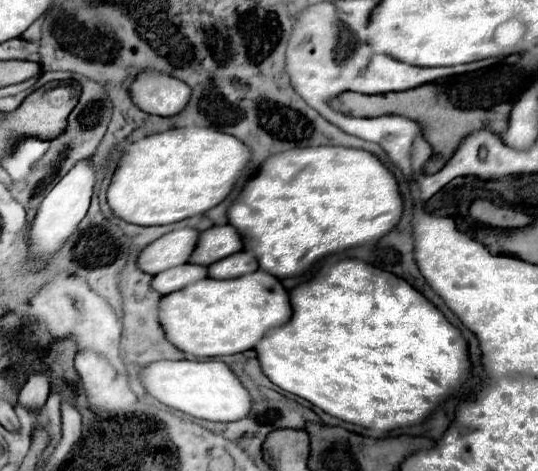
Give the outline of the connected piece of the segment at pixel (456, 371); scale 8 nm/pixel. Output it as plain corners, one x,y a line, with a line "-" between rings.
331,259
319,275
291,293
293,317
287,325
271,329
255,347
263,373
283,391
307,399
325,413
389,433
423,423
455,391
471,379
467,339
445,315
405,279
373,267
361,259

